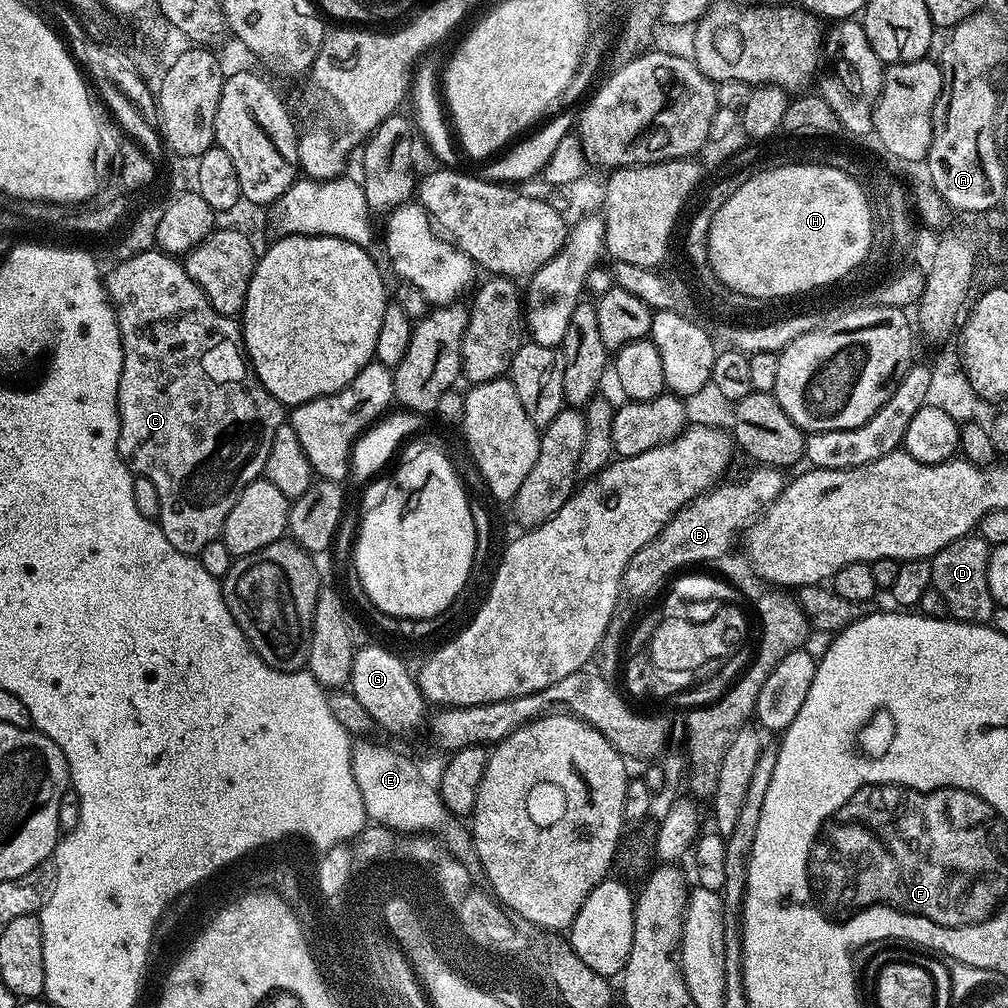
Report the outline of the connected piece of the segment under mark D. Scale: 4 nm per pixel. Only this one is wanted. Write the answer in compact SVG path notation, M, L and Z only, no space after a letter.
M969 534L950 542L932 561L932 586L935 592L946 598L948 616L963 620L965 624L988 624L994 616L994 601L990 594L990 582L986 582L986 566L990 545L978 534Z

